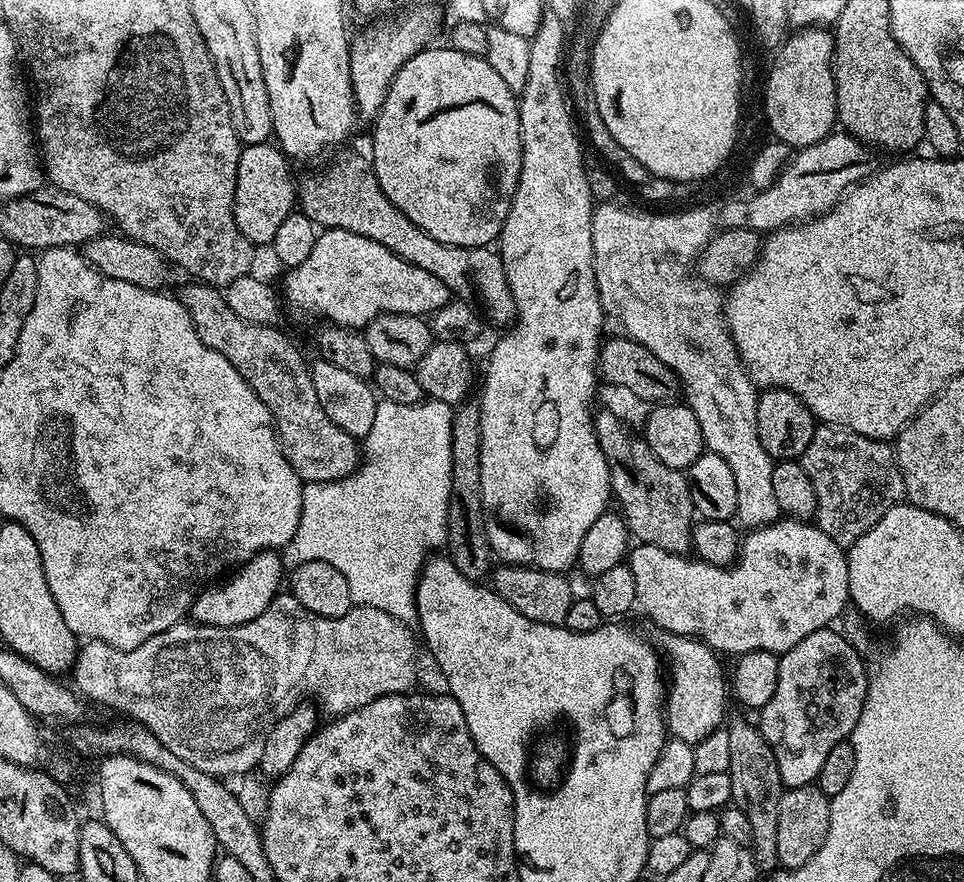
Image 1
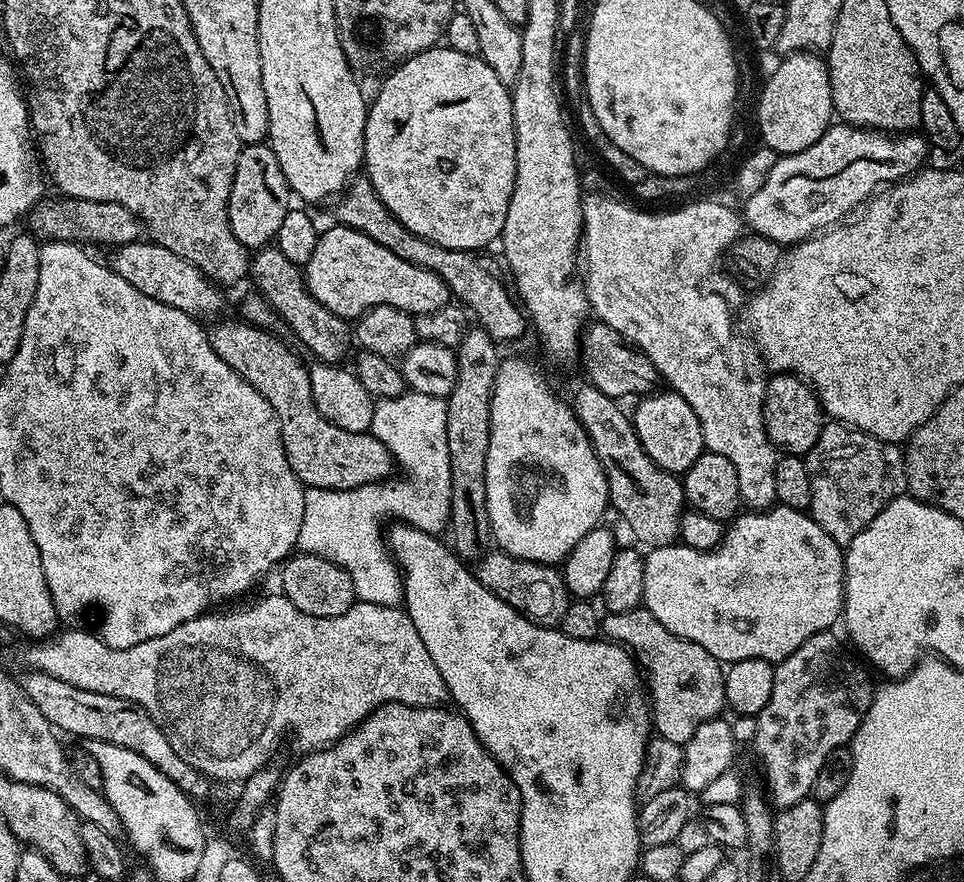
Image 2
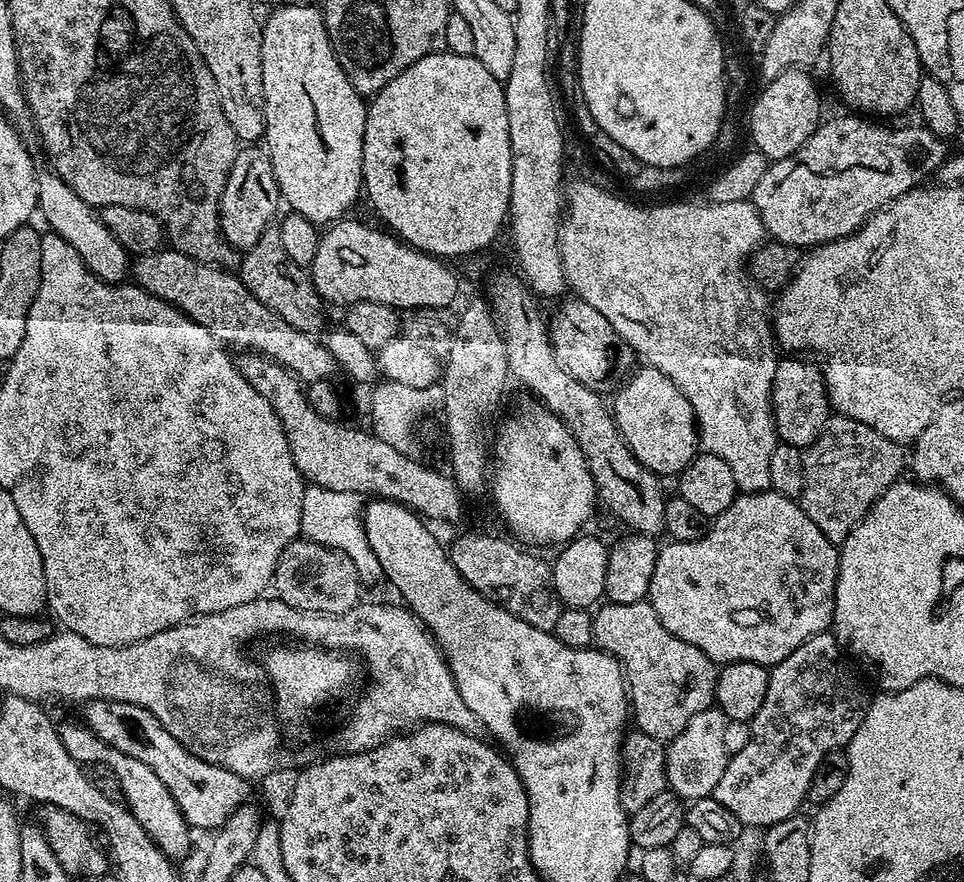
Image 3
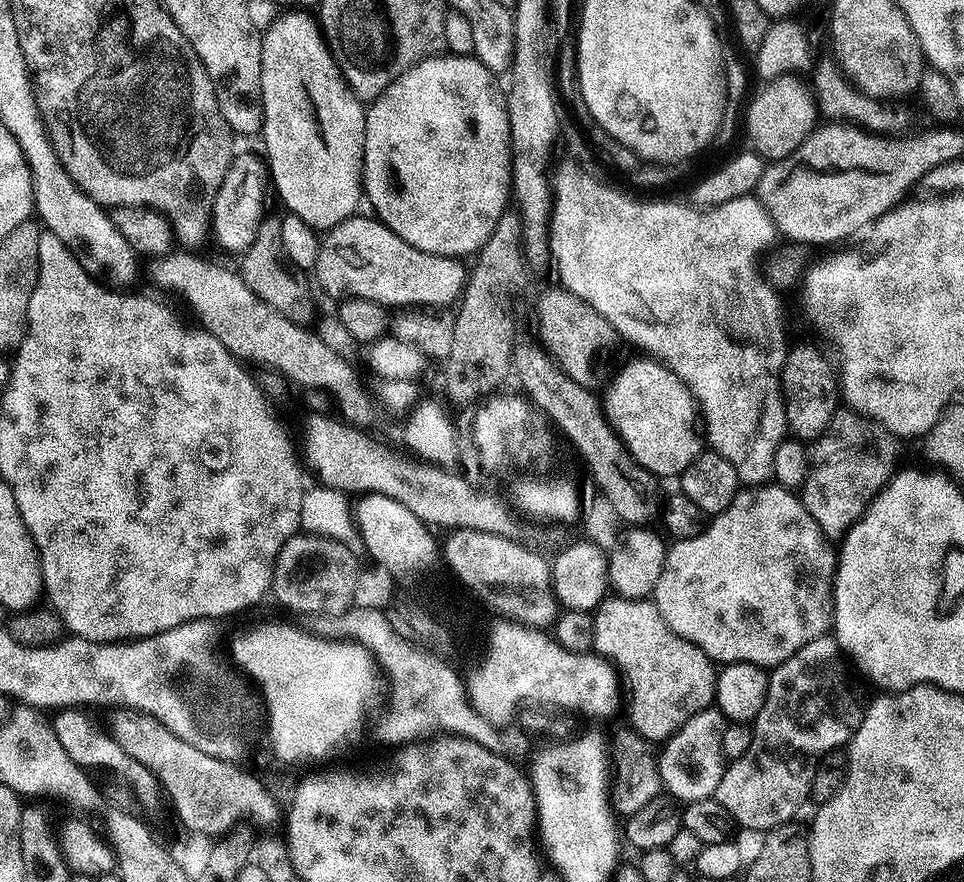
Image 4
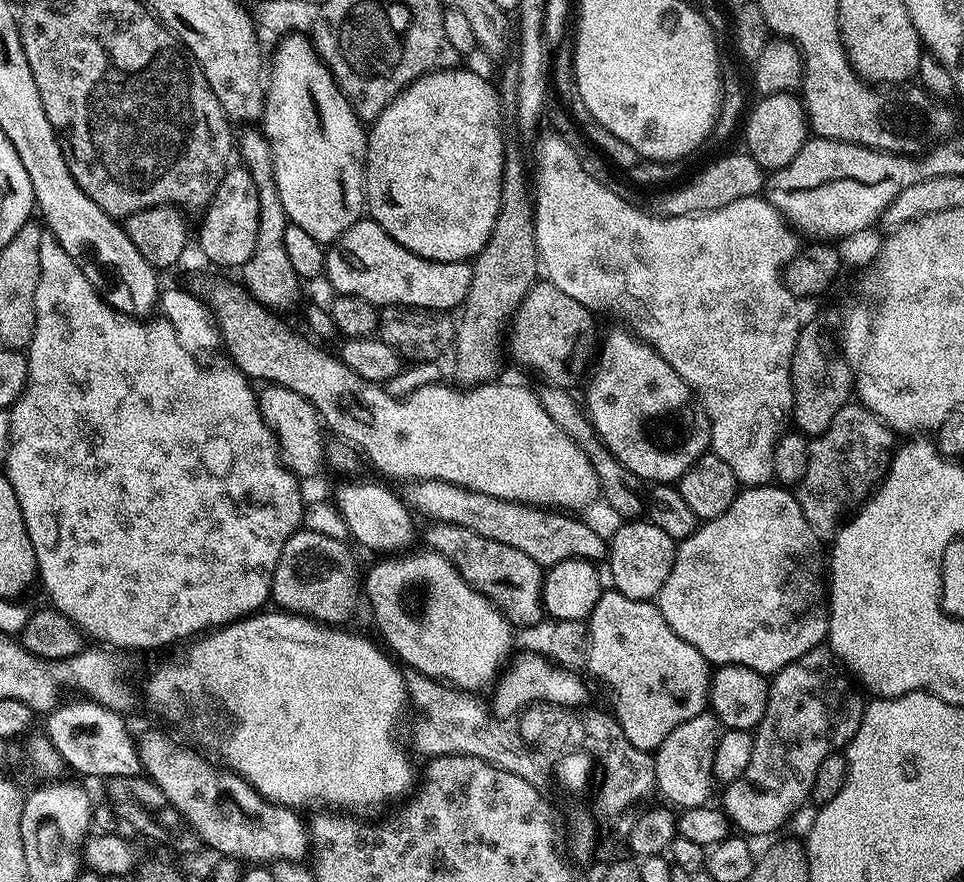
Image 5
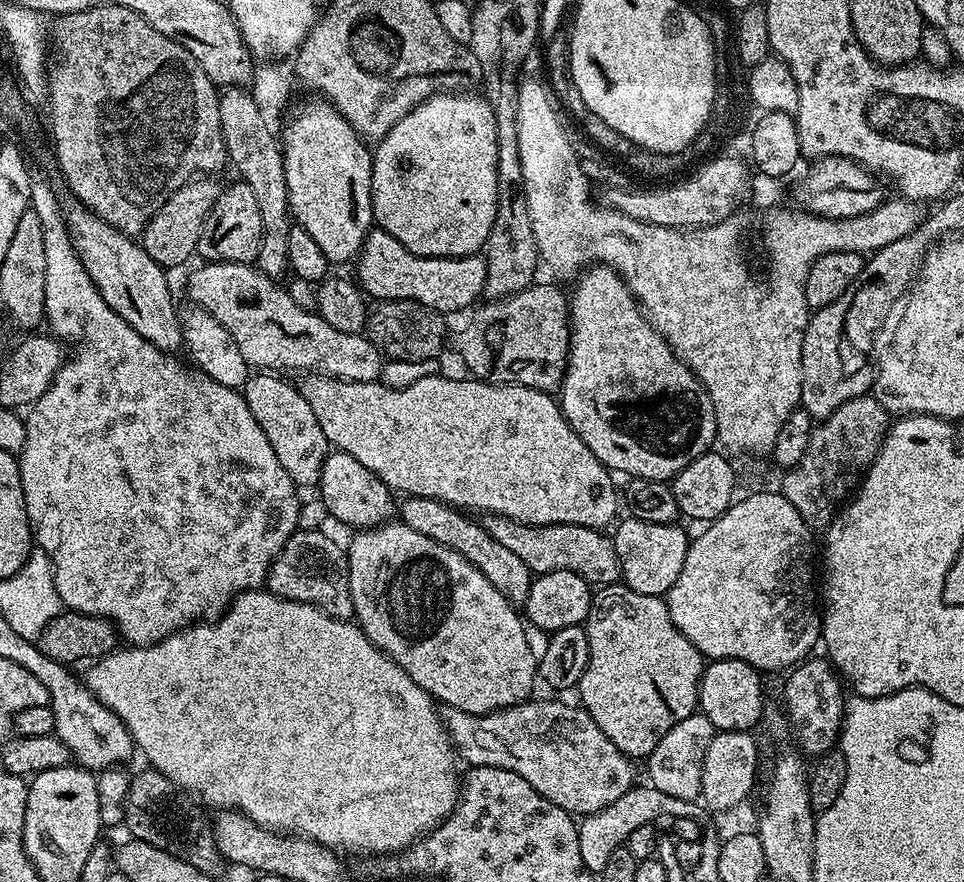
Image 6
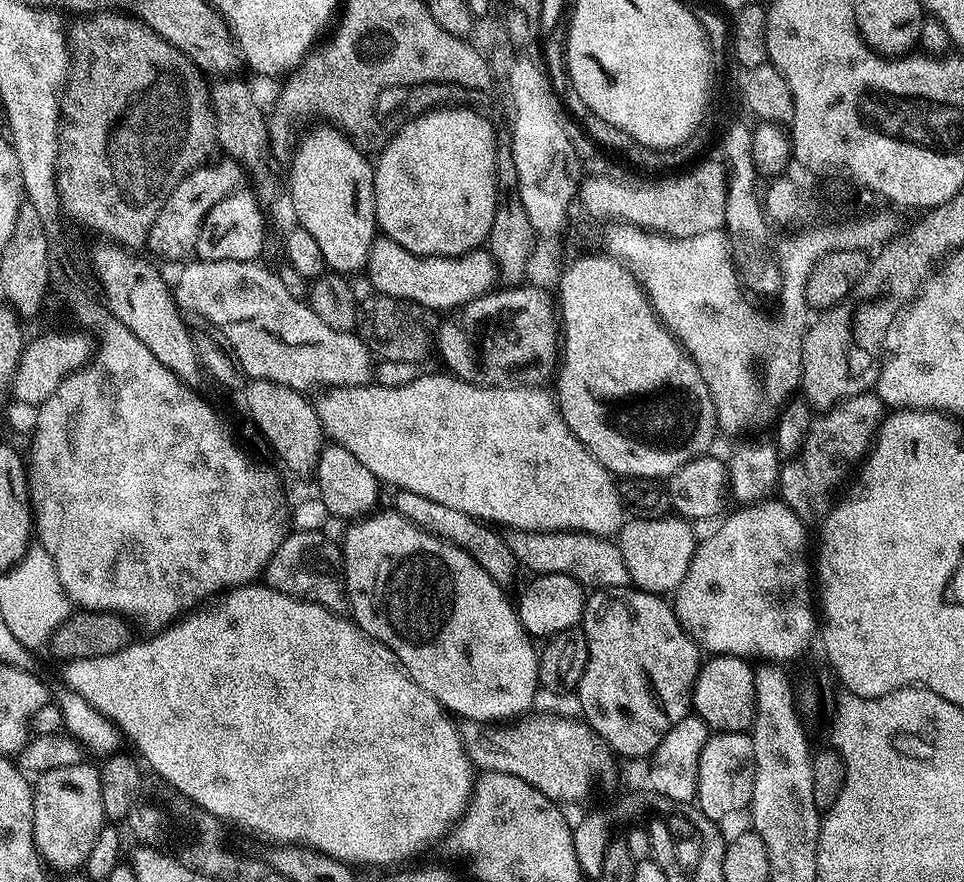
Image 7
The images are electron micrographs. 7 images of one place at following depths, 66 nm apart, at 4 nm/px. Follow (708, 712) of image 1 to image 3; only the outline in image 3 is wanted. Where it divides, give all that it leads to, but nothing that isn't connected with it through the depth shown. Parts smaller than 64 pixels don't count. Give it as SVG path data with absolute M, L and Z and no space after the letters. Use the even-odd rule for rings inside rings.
M647 599L625 604L601 603L592 621L595 643L615 656L624 670L630 716L639 731L667 742L686 730L686 722L694 714L713 707L717 665L698 646L690 646L690 642L682 642L682 638L670 634Z

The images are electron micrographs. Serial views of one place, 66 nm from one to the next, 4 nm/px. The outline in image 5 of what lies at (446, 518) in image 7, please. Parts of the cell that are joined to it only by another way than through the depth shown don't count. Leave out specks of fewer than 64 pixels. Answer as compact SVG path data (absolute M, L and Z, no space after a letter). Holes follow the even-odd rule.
M441 522L426 524L424 540L428 544L425 545L431 551L446 557L473 588L477 588L491 604L500 609L509 624L517 629L532 628L540 619L545 619L546 613L540 603L540 595L544 589L544 572L533 558L491 538L482 538L482 534L474 534L474 530L469 528Z

